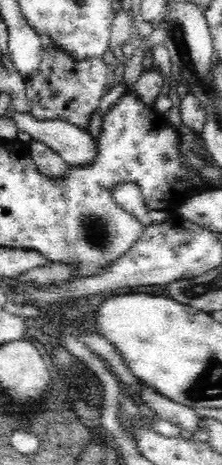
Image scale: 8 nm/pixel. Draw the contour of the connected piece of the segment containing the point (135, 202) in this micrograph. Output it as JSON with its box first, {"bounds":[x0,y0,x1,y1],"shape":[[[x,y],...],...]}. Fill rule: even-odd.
{"bounds":[112,182,172,226],"shape":[[[134,182],[116,184],[112,190],[112,197],[118,207],[132,213],[145,226],[168,220],[172,212],[166,210],[152,210],[145,205],[140,186]]]}

